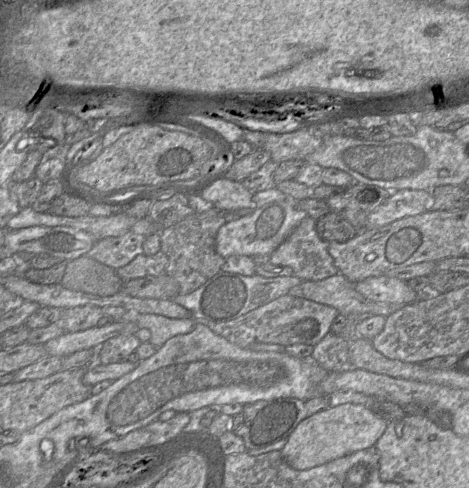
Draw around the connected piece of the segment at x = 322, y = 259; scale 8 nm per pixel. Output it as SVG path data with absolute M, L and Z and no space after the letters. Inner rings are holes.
M307 216L271 253L270 261L292 268L303 281L322 280L339 273L329 254L329 242L316 231L316 221Z

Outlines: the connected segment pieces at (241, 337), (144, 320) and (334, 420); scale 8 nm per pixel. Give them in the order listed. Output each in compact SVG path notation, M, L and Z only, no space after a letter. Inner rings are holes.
M286 294L233 320L205 324L216 334L241 348L250 349L252 344L258 342L282 346L307 344L314 347L330 332L338 314L334 307Z
M143 313L137 316L136 324L139 329L149 329L151 332L149 342L156 348L160 348L170 338L192 332L196 326L196 321L192 317L177 319L163 315Z
M346 403L321 410L302 420L281 449L283 459L296 470L307 470L356 451L375 446L388 422L376 416L370 406Z

